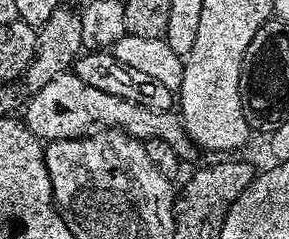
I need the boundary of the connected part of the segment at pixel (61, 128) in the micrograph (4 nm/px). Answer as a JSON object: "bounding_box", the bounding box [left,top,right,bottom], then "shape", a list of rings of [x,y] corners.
{"bounding_box":[23,70,194,162],"shape":[[[71,70],[51,78],[43,90],[39,90],[25,101],[23,123],[42,142],[54,140],[70,140],[76,136],[92,133],[100,126],[105,130],[125,132],[139,141],[162,140],[175,150],[182,161],[189,162],[193,156],[194,141],[185,132],[180,115],[160,112],[157,108],[148,108],[148,103],[128,100],[115,94],[106,94],[103,90],[95,90],[95,86],[87,86],[81,78]]]}

